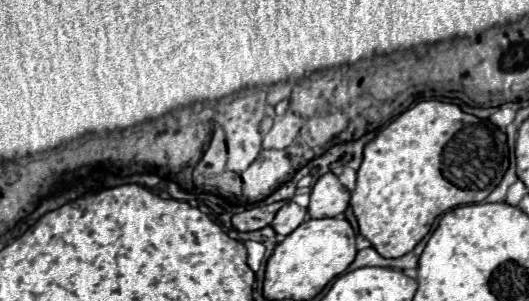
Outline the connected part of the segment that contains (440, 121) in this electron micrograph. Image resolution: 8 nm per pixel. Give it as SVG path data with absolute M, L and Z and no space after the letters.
M438 100L418 102L398 118L394 118L374 142L364 148L364 160L358 168L356 188L352 190L350 206L358 220L360 234L370 240L376 252L384 258L400 258L430 232L434 220L458 206L478 204L502 182L508 170L506 134L490 120L480 120L462 112L456 104Z

